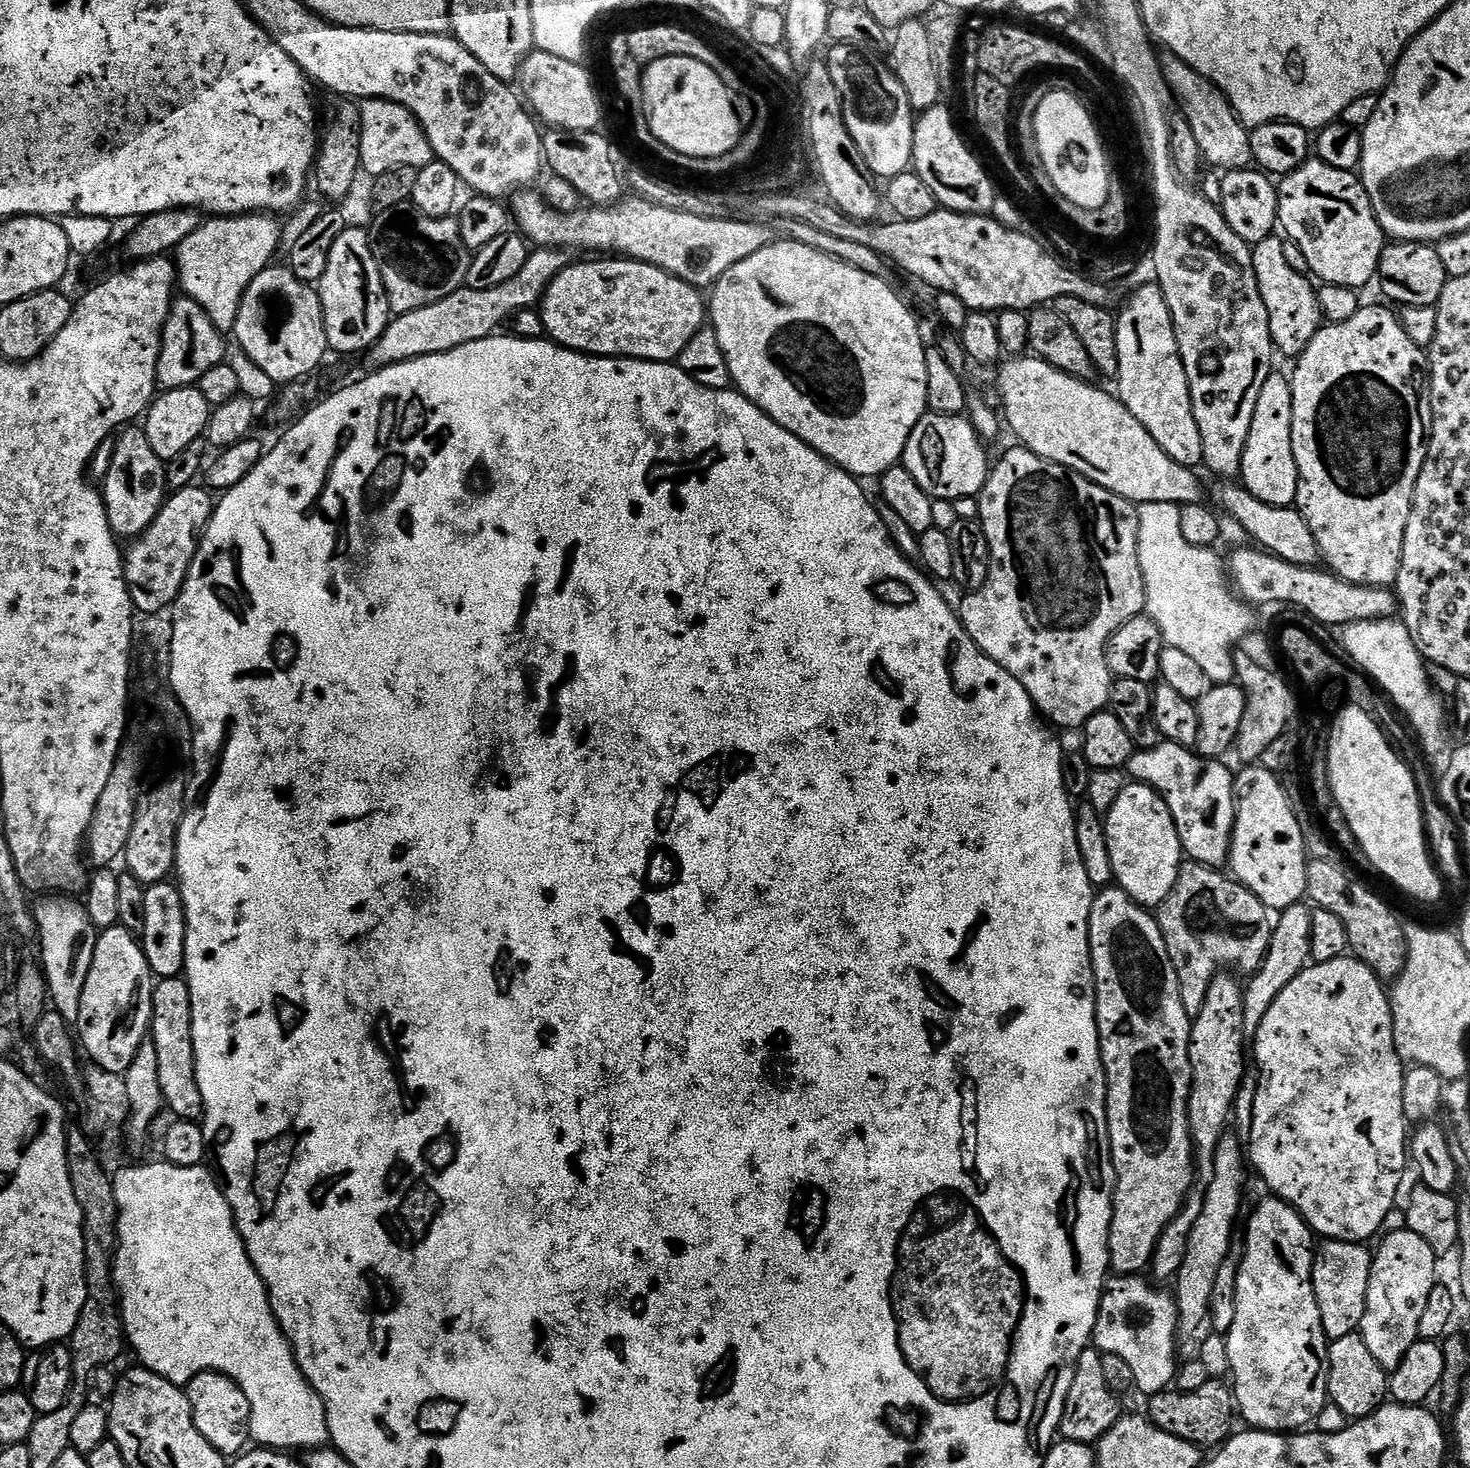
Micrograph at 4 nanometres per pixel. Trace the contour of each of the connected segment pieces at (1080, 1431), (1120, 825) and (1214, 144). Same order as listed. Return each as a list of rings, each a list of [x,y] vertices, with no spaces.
[[[1095,1347],[1088,1349],[1076,1360],[1073,1368],[1065,1367],[1057,1375],[1056,1385],[1048,1403],[1047,1419],[1056,1423],[1063,1439],[1091,1445],[1104,1436],[1106,1430],[1118,1419],[1116,1412],[1117,1393],[1106,1386],[1100,1366],[1101,1353]]]
[[[1128,782],[1116,793],[1112,805],[1102,816],[1104,842],[1110,856],[1110,866],[1115,883],[1135,904],[1152,910],[1159,906],[1176,884],[1176,874],[1182,863],[1182,849],[1172,819],[1160,801],[1160,795],[1149,784]]]
[[[1175,58],[1169,61],[1168,68],[1166,64],[1162,76],[1166,81],[1167,91],[1169,88],[1173,98],[1176,99],[1175,107],[1193,131],[1200,147],[1201,157],[1207,162],[1209,160],[1214,167],[1220,168],[1219,170],[1247,169],[1253,163],[1252,151],[1248,145],[1249,129],[1232,111],[1232,105],[1225,100],[1223,92],[1213,87],[1203,76],[1198,75],[1189,64],[1183,64]]]

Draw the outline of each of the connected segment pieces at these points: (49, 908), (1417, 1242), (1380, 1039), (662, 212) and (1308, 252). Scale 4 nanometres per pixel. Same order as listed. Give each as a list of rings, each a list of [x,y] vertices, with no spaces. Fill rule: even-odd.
[[[40,894],[31,901],[32,917],[36,923],[36,936],[40,940],[39,967],[48,983],[48,994],[55,1011],[65,1017],[75,1017],[80,1005],[81,977],[76,976],[76,963],[80,960],[80,947],[88,936],[90,921],[88,910],[68,894]]]
[[[1407,1230],[1392,1232],[1380,1245],[1377,1246],[1376,1252],[1371,1253],[1370,1263],[1368,1265],[1368,1281],[1366,1282],[1364,1294],[1364,1313],[1360,1316],[1358,1325],[1358,1335],[1362,1342],[1366,1342],[1366,1350],[1374,1356],[1377,1363],[1385,1370],[1396,1368],[1400,1359],[1404,1356],[1404,1351],[1408,1348],[1409,1337],[1404,1337],[1404,1331],[1408,1327],[1413,1327],[1414,1321],[1418,1316],[1418,1309],[1423,1305],[1426,1299],[1426,1289],[1428,1284],[1428,1272],[1424,1269],[1424,1255],[1429,1255],[1429,1249],[1418,1236]]]
[[[1345,954],[1343,956],[1335,956],[1332,960],[1322,960],[1319,962],[1309,963],[1309,968],[1307,966],[1301,967],[1299,971],[1295,973],[1289,979],[1288,983],[1284,985],[1283,988],[1280,989],[1279,992],[1276,993],[1275,996],[1272,997],[1271,1004],[1268,1005],[1267,1008],[1264,1009],[1263,1016],[1259,1017],[1258,1023],[1260,1024],[1256,1028],[1256,1037],[1252,1040],[1252,1056],[1250,1052],[1250,1060],[1252,1060],[1256,1065],[1251,1065],[1250,1075],[1241,1083],[1238,1089],[1238,1095],[1234,1100],[1234,1116],[1236,1112],[1236,1116],[1240,1119],[1240,1124],[1244,1127],[1244,1136],[1242,1140],[1243,1147],[1246,1149],[1246,1160],[1250,1165],[1251,1171],[1252,1168],[1257,1172],[1258,1175],[1264,1179],[1264,1184],[1268,1187],[1267,1191],[1271,1193],[1271,1195],[1282,1199],[1287,1202],[1292,1208],[1296,1210],[1301,1218],[1303,1218],[1305,1224],[1308,1225],[1309,1229],[1313,1233],[1316,1232],[1320,1235],[1320,1238],[1327,1238],[1330,1240],[1352,1240],[1353,1238],[1359,1237],[1356,1236],[1360,1231],[1363,1230],[1364,1227],[1368,1224],[1368,1215],[1372,1212],[1372,1203],[1376,1200],[1376,1195],[1380,1192],[1380,1179],[1384,1176],[1384,1167],[1388,1164],[1388,1155],[1392,1152],[1392,1143],[1396,1140],[1396,1131],[1400,1128],[1400,1122],[1402,1123],[1402,1117],[1404,1115],[1403,1112],[1403,1098],[1400,1096],[1400,1087],[1401,1087],[1401,1077],[1402,1077],[1402,1059],[1399,1053],[1396,1052],[1396,1048],[1393,1044],[1392,1039],[1392,1015],[1389,1009],[1389,993],[1384,990],[1381,977],[1377,976],[1375,972],[1372,971],[1372,968],[1366,966],[1360,960],[1356,959],[1355,956],[1351,954]]]
[[[538,194],[520,196],[516,200],[516,224],[525,241],[541,248],[589,248],[592,254],[615,254],[620,258],[640,260],[643,264],[653,264],[688,284],[694,284],[704,290],[716,283],[717,278],[726,272],[732,264],[742,258],[748,258],[767,244],[773,243],[774,232],[767,223],[755,224],[752,218],[739,220],[715,220],[714,218],[698,218],[694,214],[682,214],[678,210],[666,210],[662,206],[654,206],[639,196],[629,195],[629,200],[620,198],[607,206],[581,206],[575,212],[559,212],[554,210]]]
[[[1315,158],[1305,160],[1279,181],[1276,218],[1279,227],[1284,227],[1283,235],[1302,250],[1308,272],[1317,281],[1360,290],[1375,277],[1382,233],[1355,171],[1338,170]]]

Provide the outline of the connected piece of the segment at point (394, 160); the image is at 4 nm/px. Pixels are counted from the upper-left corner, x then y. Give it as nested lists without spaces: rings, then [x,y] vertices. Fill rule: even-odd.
[[[384,99],[348,100],[341,104],[344,104],[340,108],[341,121],[345,125],[356,126],[358,132],[356,157],[363,173],[379,178],[394,170],[390,168],[406,166],[415,170],[435,159],[433,148],[420,124],[400,104]]]

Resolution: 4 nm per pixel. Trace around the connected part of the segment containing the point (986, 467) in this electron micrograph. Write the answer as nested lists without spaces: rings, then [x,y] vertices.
[[[936,412],[921,415],[904,444],[902,467],[932,499],[953,501],[963,496],[975,497],[990,471],[990,460],[980,445],[978,433],[963,415],[939,416]]]

